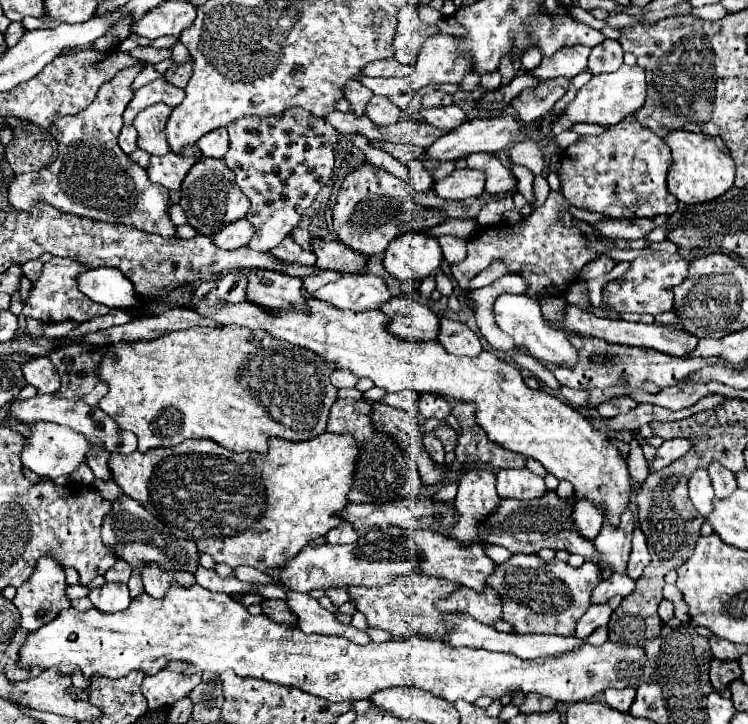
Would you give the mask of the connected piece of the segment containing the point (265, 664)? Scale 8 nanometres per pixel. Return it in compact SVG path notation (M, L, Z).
M173 585L165 599L153 599L143 593L137 601L129 605L129 609L121 613L101 613L97 609L89 609L85 613L69 607L65 613L59 613L49 625L29 633L25 645L21 645L19 665L21 667L55 667L61 675L73 675L77 669L83 673L87 681L95 675L117 679L125 677L129 671L141 671L145 675L155 675L161 669L169 667L171 661L185 661L189 667L185 673L213 671L223 673L225 669L233 669L241 677L257 677L267 679L279 685L293 685L311 695L323 697L327 701L357 701L369 699L373 693L389 687L419 687L425 689L445 701L469 701L475 703L479 697L487 695L491 699L501 699L503 695L515 695L521 691L523 695L537 693L541 697L553 697L557 701L579 703L589 697L615 687L637 689L645 681L651 681L655 661L651 661L643 647L637 645L621 645L605 641L603 645L585 643L581 649L573 653L565 653L565 657L537 657L533 661L513 657L511 653L493 653L487 649L471 649L471 647L451 647L441 639L429 639L421 635L413 635L409 639L393 639L387 643L369 643L355 645L341 637L329 635L305 635L299 627L289 627L271 621L265 615L253 617L241 603L233 601L225 593L213 593L203 589L201 585L193 585L183 589Z

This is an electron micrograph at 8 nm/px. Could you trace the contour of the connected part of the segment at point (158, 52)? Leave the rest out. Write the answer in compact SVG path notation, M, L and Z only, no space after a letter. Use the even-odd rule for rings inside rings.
M137 46L130 51L131 56L142 60L147 65L157 64L163 60L170 59L172 54L170 49Z

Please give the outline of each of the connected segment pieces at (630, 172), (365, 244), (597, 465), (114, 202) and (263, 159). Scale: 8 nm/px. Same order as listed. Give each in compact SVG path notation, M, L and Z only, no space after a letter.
M629 115L621 123L607 127L603 135L583 137L561 153L561 193L571 205L611 219L671 215L677 211L677 199L665 185L669 165L673 165L673 159L665 141L637 125L637 119Z
M371 163L359 165L345 177L343 187L339 189L337 205L333 207L333 231L337 233L339 241L367 257L383 253L389 241L405 231L425 231L427 227L435 227L441 221L441 213L413 203L407 183L379 167L373 167Z
M201 299L195 311L209 315L223 325L263 329L275 339L311 349L325 361L337 363L339 369L349 369L357 377L369 377L385 391L413 389L419 393L453 397L457 401L473 401L477 405L477 423L493 443L539 461L547 473L555 475L559 481L569 481L579 499L597 503L609 525L619 525L621 513L631 505L627 461L613 447L611 437L593 429L577 409L547 395L543 389L529 389L515 365L509 365L489 351L471 359L445 353L443 345L437 341L411 343L399 339L387 331L387 317L383 311L339 311L317 299L307 299L307 307L309 313L279 311L277 315L271 315L249 301L237 305L219 303L211 307Z
M145 65L129 67L105 85L101 85L95 101L77 115L59 117L49 133L59 143L59 157L39 173L17 175L9 187L9 203L15 209L31 209L37 201L47 201L63 213L83 215L107 223L123 223L135 229L175 237L175 225L169 219L169 191L153 185L147 171L133 163L117 145L123 127L123 111L133 97L131 83Z
M297 107L283 113L281 119L245 117L233 121L227 131L231 145L225 163L235 173L239 189L251 201L245 217L255 227L255 235L245 247L269 253L295 229L301 213L315 201L319 189L329 181L335 167L333 147L339 137L337 129Z

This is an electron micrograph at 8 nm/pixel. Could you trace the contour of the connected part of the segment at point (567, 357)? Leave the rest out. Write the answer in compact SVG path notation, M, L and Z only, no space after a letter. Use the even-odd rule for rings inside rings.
M503 293L497 297L495 301L495 319L497 325L509 333L515 339L515 345L523 345L529 349L529 353L535 359L545 359L551 363L559 363L559 365L575 365L577 363L577 351L571 347L571 343L567 341L567 335L563 331L555 331L551 329L545 319L541 317L541 309L539 309L539 301L533 301L533 297L525 297L525 295L511 295L511 293Z

